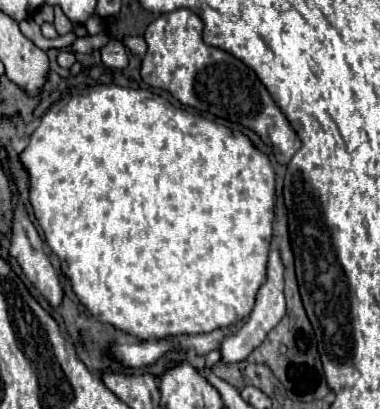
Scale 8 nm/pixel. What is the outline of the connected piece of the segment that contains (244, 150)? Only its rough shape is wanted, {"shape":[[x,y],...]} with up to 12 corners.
{"shape":[[141,88],[21,152],[73,294],[139,340],[251,314],[275,172]]}

